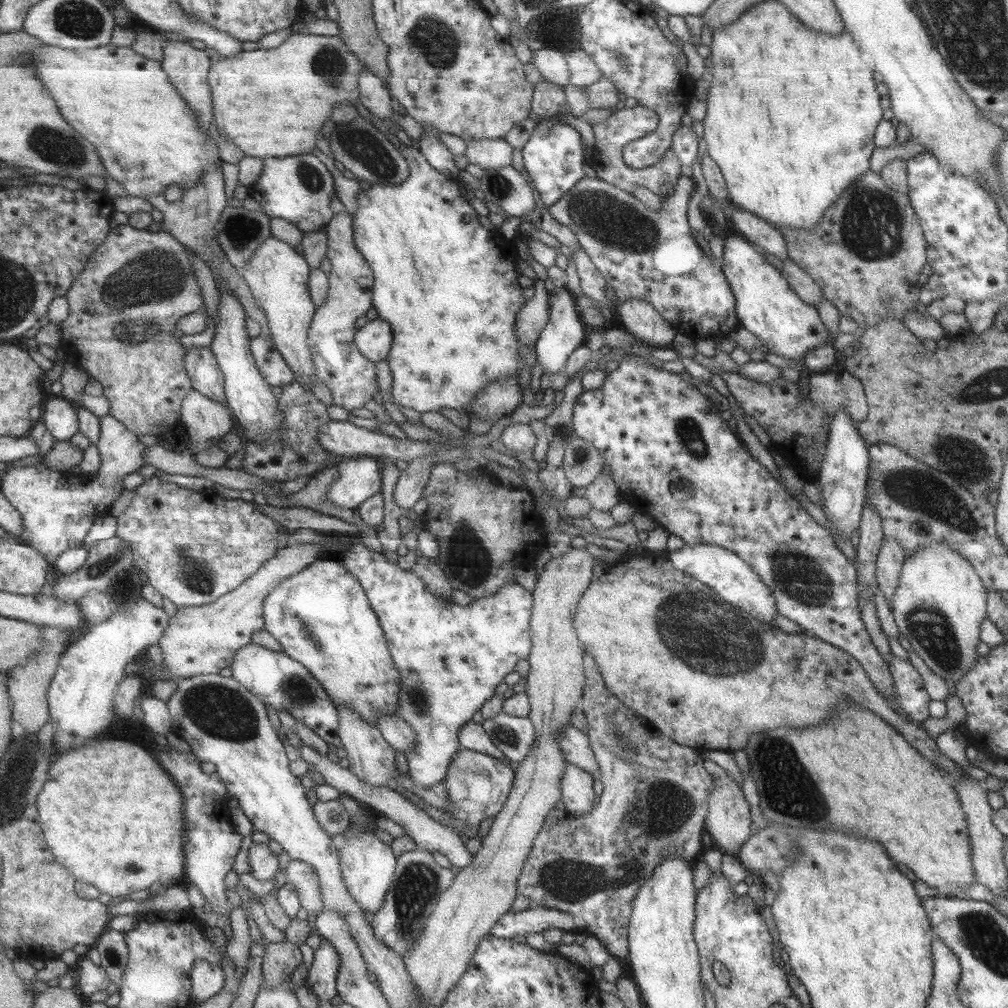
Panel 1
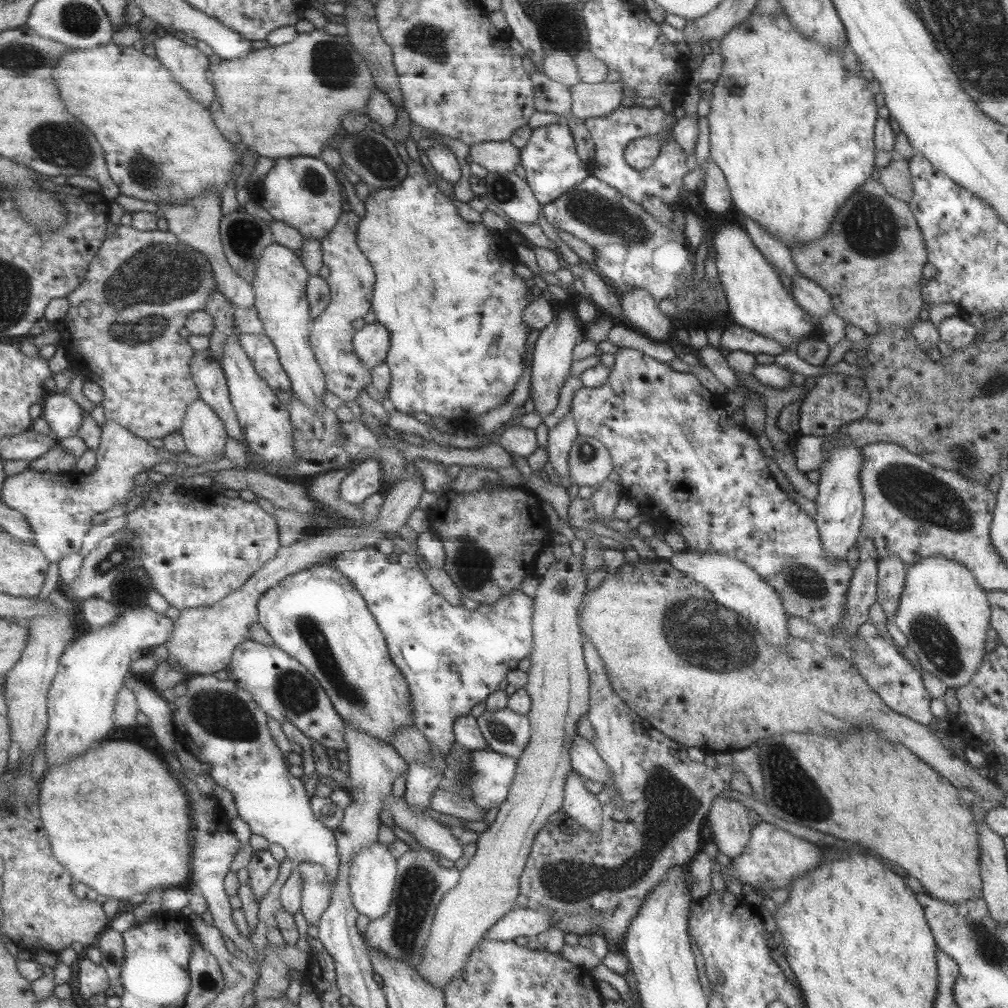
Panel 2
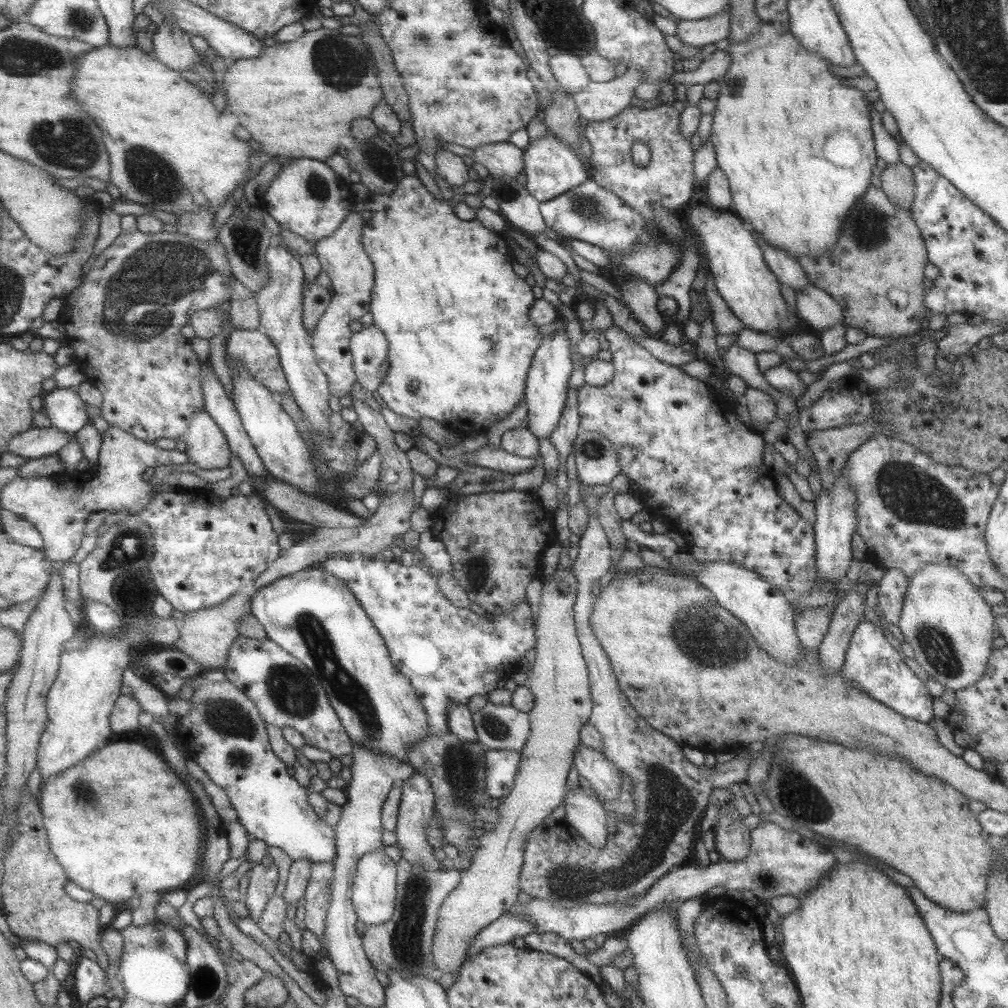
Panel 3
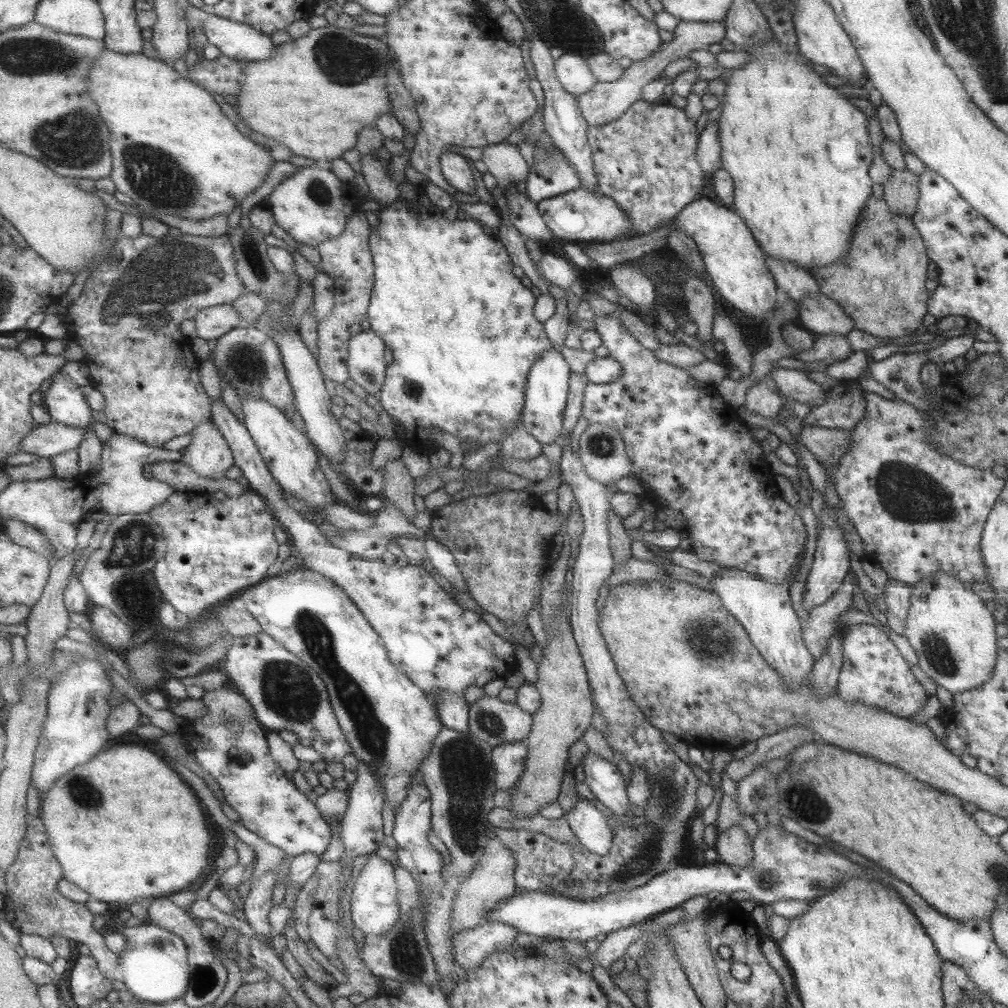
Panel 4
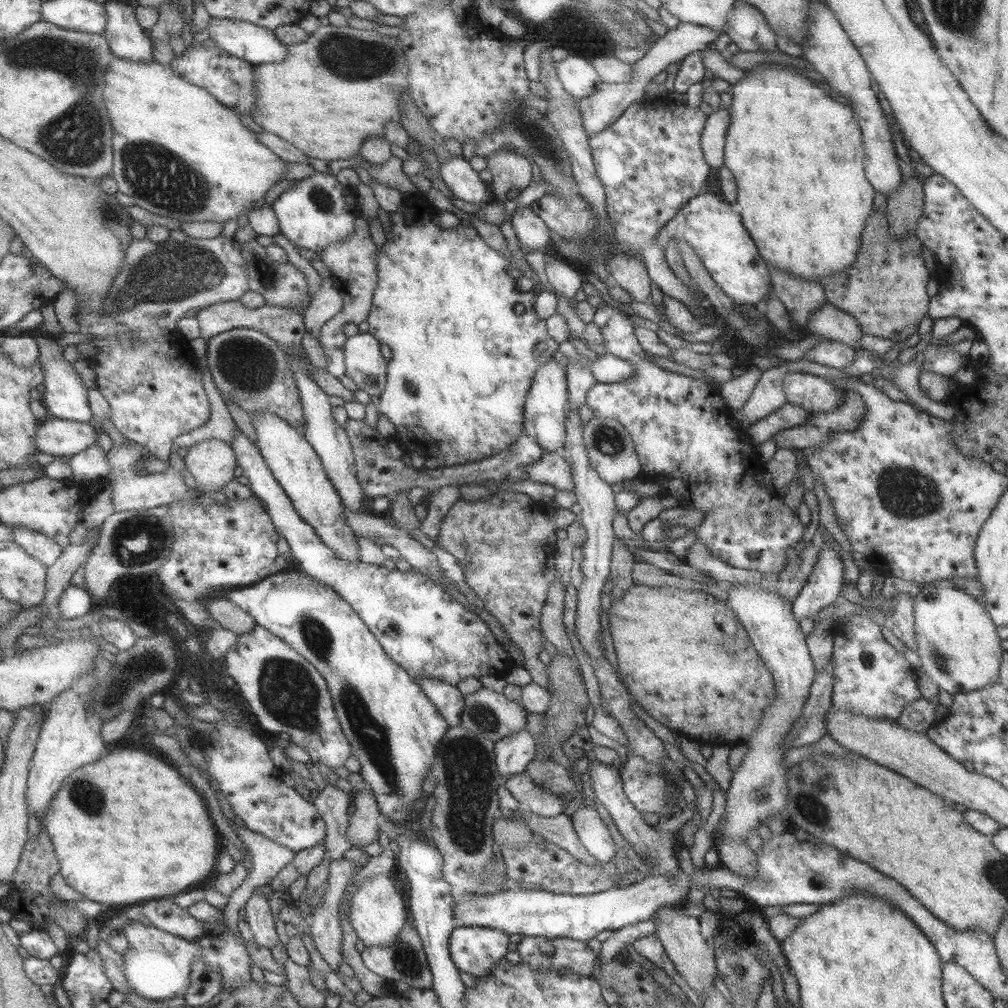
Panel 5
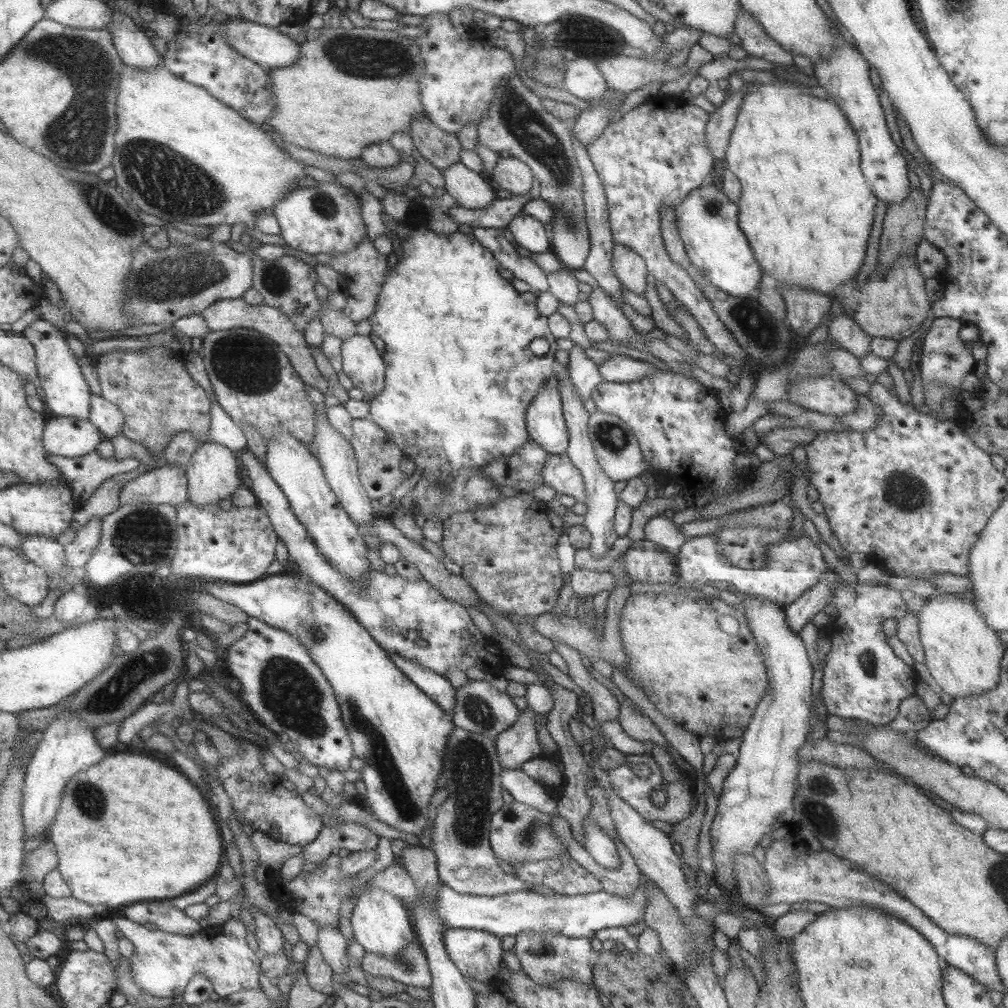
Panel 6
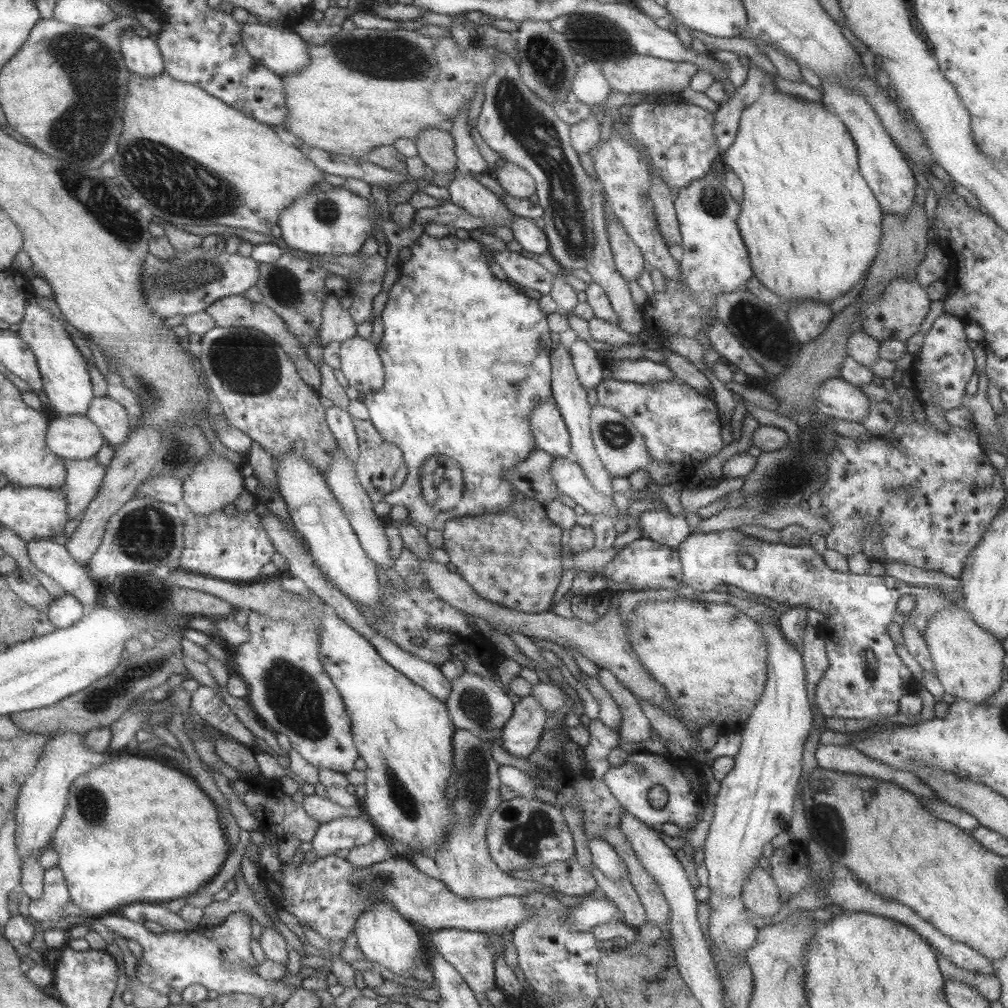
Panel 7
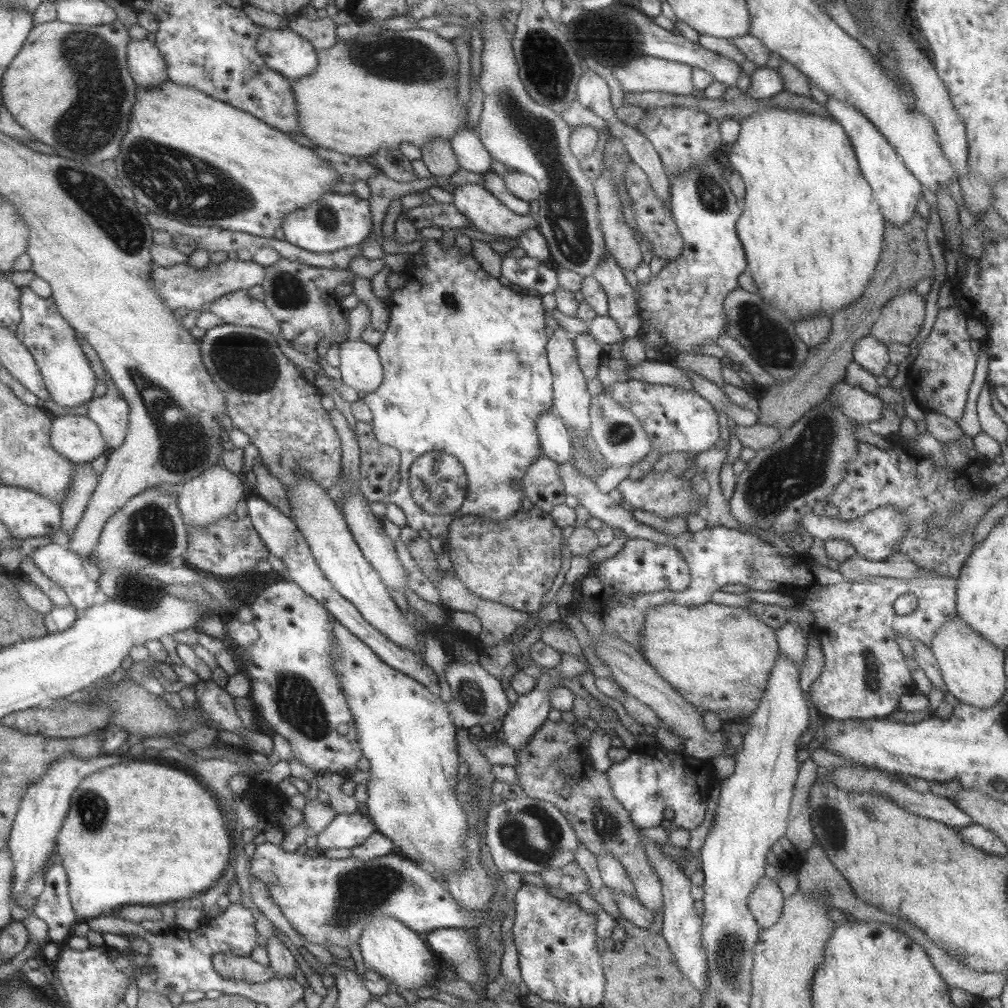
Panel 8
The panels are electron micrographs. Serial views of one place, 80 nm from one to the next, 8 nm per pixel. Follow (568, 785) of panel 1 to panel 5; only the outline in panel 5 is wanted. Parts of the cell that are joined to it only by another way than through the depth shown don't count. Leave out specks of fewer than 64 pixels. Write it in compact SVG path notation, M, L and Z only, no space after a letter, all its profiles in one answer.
M581 806L570 820L581 845L597 863L609 863L615 857L616 846L593 807Z

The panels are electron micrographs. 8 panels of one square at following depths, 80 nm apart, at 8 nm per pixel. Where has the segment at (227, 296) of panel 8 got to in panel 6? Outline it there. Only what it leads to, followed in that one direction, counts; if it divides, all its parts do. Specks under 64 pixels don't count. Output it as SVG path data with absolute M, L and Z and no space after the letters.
M241 298L221 299L221 301L216 301L213 305L205 307L200 316L203 318L203 322L207 324L209 332L243 328L255 330L263 334L273 343L277 344L280 350L287 356L291 367L304 385L313 387L323 393L327 391L327 386L329 385L327 385L327 381L317 371L314 359L309 352L308 345L305 343L303 333L295 329L295 325L278 309L266 306L265 304L249 305L243 302Z

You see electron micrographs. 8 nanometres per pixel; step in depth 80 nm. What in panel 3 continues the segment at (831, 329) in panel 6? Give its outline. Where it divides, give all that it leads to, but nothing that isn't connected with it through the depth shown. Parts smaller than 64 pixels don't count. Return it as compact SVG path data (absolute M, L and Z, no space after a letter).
M808 284L795 291L795 307L799 319L804 320L814 333L833 325L844 325L839 306L820 288Z

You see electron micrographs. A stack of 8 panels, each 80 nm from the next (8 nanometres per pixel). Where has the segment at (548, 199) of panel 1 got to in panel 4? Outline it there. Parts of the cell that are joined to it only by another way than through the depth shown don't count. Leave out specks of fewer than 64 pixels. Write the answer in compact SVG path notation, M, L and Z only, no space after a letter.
M555 146L552 154L535 149L533 158L533 167L530 169L528 179L524 181L524 195L531 202L536 203L578 187L575 169Z

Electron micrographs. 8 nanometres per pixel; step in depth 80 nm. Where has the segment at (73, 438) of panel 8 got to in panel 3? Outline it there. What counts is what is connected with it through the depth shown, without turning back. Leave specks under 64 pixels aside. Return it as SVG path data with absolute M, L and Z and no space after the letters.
M33 426L22 432L9 443L9 453L17 454L26 459L35 459L58 454L76 436L58 429L55 426L43 428Z

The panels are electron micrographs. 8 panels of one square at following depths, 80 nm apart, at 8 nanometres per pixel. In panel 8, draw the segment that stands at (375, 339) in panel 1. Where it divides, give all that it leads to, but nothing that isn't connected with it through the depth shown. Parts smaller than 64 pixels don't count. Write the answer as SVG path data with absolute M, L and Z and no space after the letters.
M360 340L339 344L341 383L360 395L377 390L383 381L383 370L376 348Z

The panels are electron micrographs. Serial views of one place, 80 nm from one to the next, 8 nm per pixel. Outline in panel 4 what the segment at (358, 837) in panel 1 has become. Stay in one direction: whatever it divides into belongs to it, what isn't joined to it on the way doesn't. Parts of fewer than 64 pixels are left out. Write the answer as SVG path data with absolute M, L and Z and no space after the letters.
M371 853L354 882L350 900L351 923L363 933L364 938L381 937L397 922L399 905L394 868L392 861L381 859L377 854Z

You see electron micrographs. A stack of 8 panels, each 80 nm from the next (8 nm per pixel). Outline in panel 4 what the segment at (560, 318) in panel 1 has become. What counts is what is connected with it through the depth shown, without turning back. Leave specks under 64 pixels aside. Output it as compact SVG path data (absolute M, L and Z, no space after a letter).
M551 344L549 350L539 355L539 358L533 363L525 380L524 405L521 411L521 428L530 434L533 439L541 445L551 445L556 443L562 431L563 411L566 405L568 395L568 380L570 376L569 366L560 354L560 346Z

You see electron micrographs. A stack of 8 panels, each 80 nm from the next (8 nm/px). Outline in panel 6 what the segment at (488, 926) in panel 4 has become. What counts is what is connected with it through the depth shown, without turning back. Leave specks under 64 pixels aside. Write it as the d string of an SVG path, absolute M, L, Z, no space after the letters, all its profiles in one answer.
M449 928L442 941L447 956L466 979L489 987L499 976L499 939L481 930Z

